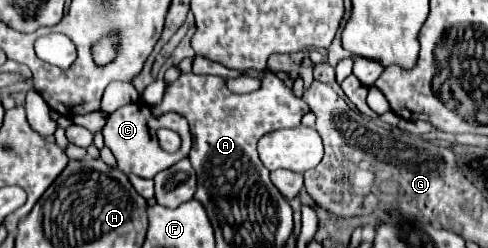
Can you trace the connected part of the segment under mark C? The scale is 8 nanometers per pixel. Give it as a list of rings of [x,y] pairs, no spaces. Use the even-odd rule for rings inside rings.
[[[129,103],[125,107],[119,107],[115,113],[111,113],[107,117],[105,127],[103,127],[103,137],[105,137],[105,145],[113,151],[115,159],[117,159],[117,167],[123,173],[127,173],[127,175],[135,173],[135,175],[145,177],[145,179],[153,179],[159,171],[165,171],[167,167],[175,165],[183,157],[187,157],[189,149],[191,149],[191,143],[193,143],[187,119],[183,115],[170,112],[159,117],[154,117],[149,106],[142,105],[142,103]],[[159,128],[168,128],[181,133],[183,145],[181,145],[179,151],[167,153],[167,151],[163,151],[159,147],[157,137],[155,137],[155,131]]]

